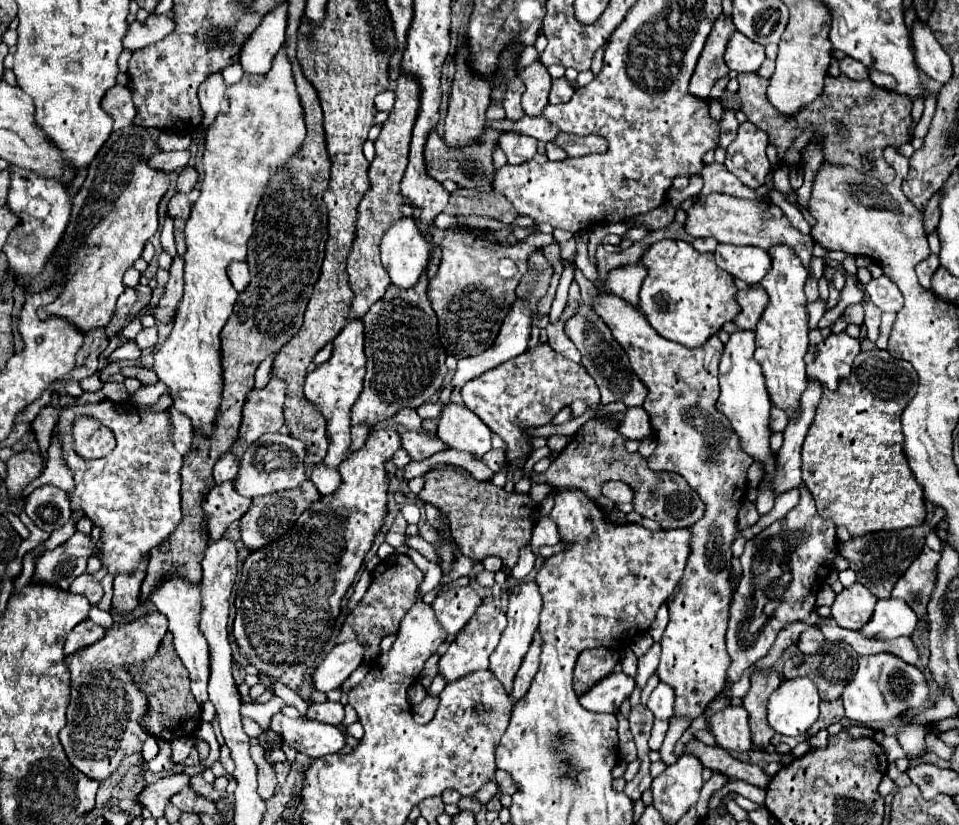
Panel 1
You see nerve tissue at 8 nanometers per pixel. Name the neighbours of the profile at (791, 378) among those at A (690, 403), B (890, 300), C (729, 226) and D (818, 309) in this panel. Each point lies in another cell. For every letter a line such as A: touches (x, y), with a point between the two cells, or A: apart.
A: apart
B: apart
C: touches (794, 252)
D: touches (808, 315)

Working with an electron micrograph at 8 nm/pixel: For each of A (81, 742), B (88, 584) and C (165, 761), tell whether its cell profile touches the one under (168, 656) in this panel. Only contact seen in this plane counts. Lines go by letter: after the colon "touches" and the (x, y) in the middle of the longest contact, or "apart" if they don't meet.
A: touches (139, 688)
B: apart
C: touches (164, 740)

